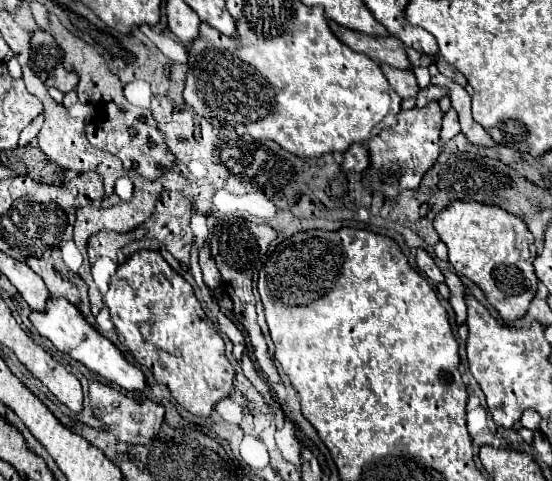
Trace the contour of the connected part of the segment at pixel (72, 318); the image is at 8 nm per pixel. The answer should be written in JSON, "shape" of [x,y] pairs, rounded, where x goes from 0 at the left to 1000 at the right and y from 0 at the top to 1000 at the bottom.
{"shape":[[[92,615],[85,624],[82,644],[56,644],[53,649],[53,665],[56,674],[67,682],[67,690],[82,703],[89,703],[100,723],[107,723],[111,732],[121,732],[129,744],[143,748],[147,757],[154,757],[165,773],[172,773],[176,782],[208,794],[212,802],[226,807],[226,811],[259,811],[263,807],[263,782],[252,765],[245,765],[241,757],[234,757],[226,748],[226,740],[219,736],[219,728],[190,699],[183,699],[158,665],[154,657],[139,644],[136,632],[129,632],[125,624],[111,620],[111,615]]]}

